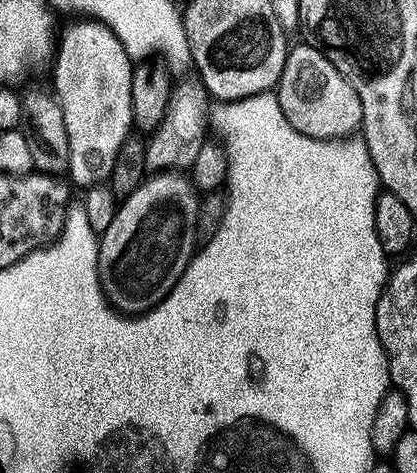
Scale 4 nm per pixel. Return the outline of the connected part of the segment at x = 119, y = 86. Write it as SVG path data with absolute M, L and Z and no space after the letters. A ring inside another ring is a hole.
M96 20L77 21L81 22L73 22L60 31L51 63L51 90L61 103L70 144L68 181L74 187L88 188L108 179L119 148L131 137L131 76L135 62L104 24Z

